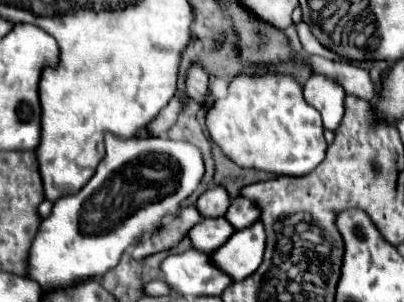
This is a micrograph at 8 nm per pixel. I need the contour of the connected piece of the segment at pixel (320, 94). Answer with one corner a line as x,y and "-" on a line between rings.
311,75
303,85
303,97
311,107
321,113
323,127
329,131
337,131
343,119
345,91
341,91
337,83
325,79
323,75

